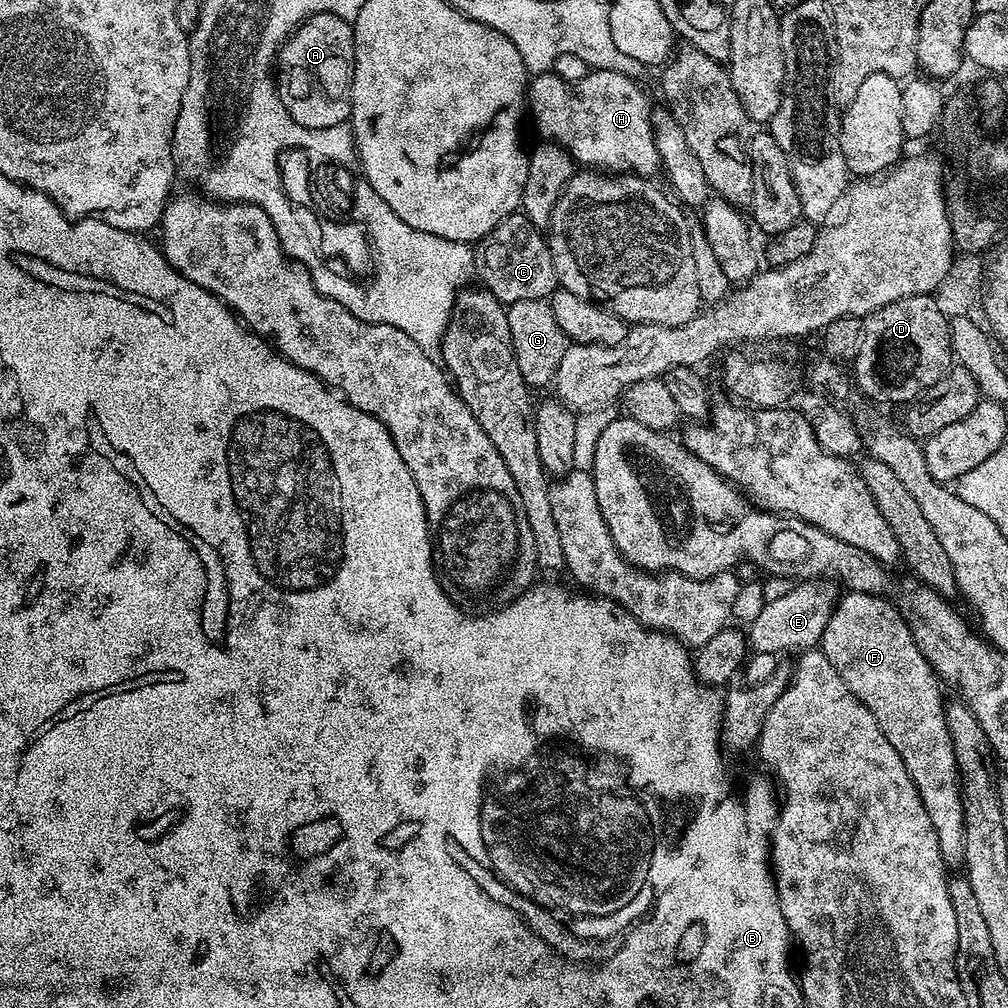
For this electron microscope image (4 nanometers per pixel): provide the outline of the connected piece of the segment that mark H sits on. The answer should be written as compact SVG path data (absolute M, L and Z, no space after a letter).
M597 68L589 71L588 75L582 77L578 82L571 84L566 82L562 78L558 78L555 72L549 70L533 75L530 83L526 88L526 108L530 113L530 120L536 123L536 128L541 132L545 141L551 142L556 145L557 148L564 149L569 156L572 157L573 161L580 166L596 166L592 164L605 164L605 169L611 170L616 174L635 174L645 178L655 177L655 172L659 173L662 168L661 157L656 149L656 134L654 131L654 121L652 118L652 110L654 107L653 101L648 101L648 96L639 88L637 81L633 77L626 75L624 72L615 72L614 70L602 70Z

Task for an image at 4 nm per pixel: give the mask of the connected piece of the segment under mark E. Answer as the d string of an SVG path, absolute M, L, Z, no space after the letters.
M808 578L805 584L796 584L789 592L784 592L781 596L776 596L769 599L762 606L762 614L758 614L758 618L754 618L754 622L747 629L746 639L750 645L751 651L756 652L772 652L775 648L786 648L792 652L795 648L799 650L812 650L820 643L820 639L824 637L826 630L826 622L830 618L830 614L836 608L838 599L837 585L828 578Z

